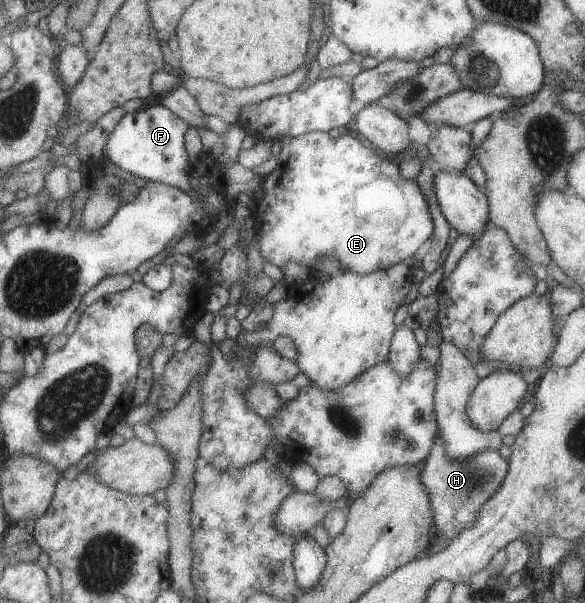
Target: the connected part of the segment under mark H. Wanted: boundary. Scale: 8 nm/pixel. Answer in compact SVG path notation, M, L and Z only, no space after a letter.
M434 432L432 447L429 449L419 473L421 486L425 489L432 510L432 521L436 534L441 534L443 538L450 541L458 532L473 524L477 513L488 498L501 486L508 471L508 460L504 460L497 449L481 449L471 456L462 459L450 459L444 440L440 437L440 432Z

